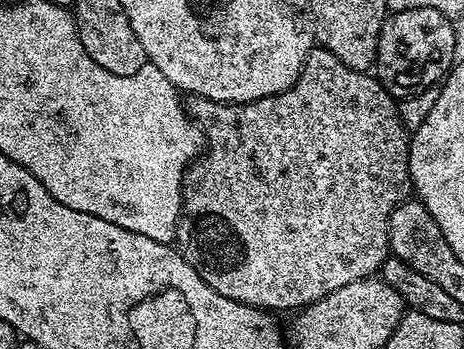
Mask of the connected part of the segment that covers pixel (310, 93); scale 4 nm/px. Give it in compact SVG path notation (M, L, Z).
M321 45L311 46L304 61L300 77L287 91L272 97L260 97L260 101L247 103L221 103L208 97L191 95L185 100L187 115L197 123L202 131L205 151L199 155L182 178L182 215L178 218L176 246L178 251L200 273L209 287L216 289L224 297L249 307L261 307L271 313L290 311L307 307L310 303L352 285L352 281L371 278L381 268L391 254L390 218L395 209L411 194L410 186L410 135L398 116L398 105L394 96L389 95L384 85L373 74L356 69L348 69L340 57L336 57Z

